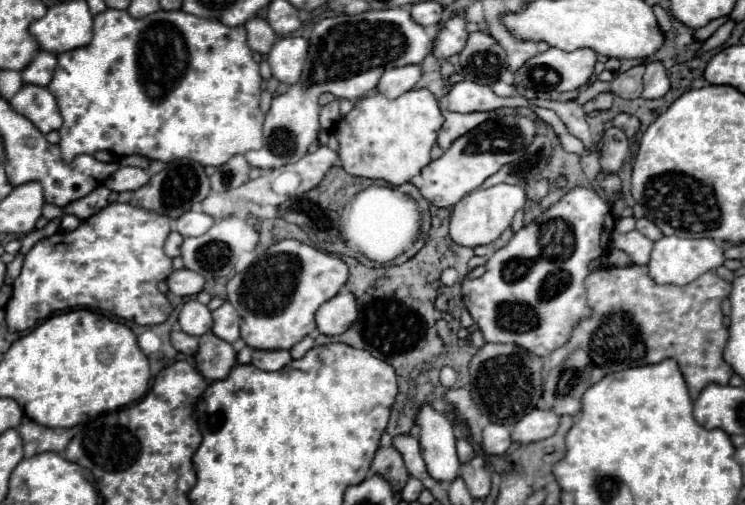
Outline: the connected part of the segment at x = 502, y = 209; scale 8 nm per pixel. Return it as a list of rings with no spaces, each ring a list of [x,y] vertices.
[[[496,184],[496,186],[486,188],[486,190],[474,190],[474,192],[466,194],[454,206],[452,216],[450,216],[450,238],[456,244],[468,246],[468,248],[490,244],[496,238],[500,238],[500,234],[506,228],[510,228],[516,210],[520,210],[524,206],[524,202],[526,202],[526,192],[522,190],[522,186]]]

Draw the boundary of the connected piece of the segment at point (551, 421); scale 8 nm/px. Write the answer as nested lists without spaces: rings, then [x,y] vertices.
[[[532,410],[512,428],[512,440],[516,444],[530,444],[550,438],[558,428],[558,420],[560,418],[550,410]]]

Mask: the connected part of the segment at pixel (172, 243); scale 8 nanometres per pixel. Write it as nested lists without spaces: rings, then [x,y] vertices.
[[[172,232],[168,238],[166,238],[166,244],[164,244],[164,252],[170,256],[170,258],[176,258],[180,256],[180,246],[182,246],[182,234],[178,232]]]

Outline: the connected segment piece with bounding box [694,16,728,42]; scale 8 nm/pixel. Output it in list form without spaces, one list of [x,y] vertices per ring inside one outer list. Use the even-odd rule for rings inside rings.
[[[722,16],[722,18],[716,18],[716,20],[712,20],[712,22],[708,22],[704,28],[698,28],[696,32],[694,32],[694,38],[696,40],[700,40],[700,42],[704,42],[706,38],[710,38],[724,22],[728,20],[728,16]]]

